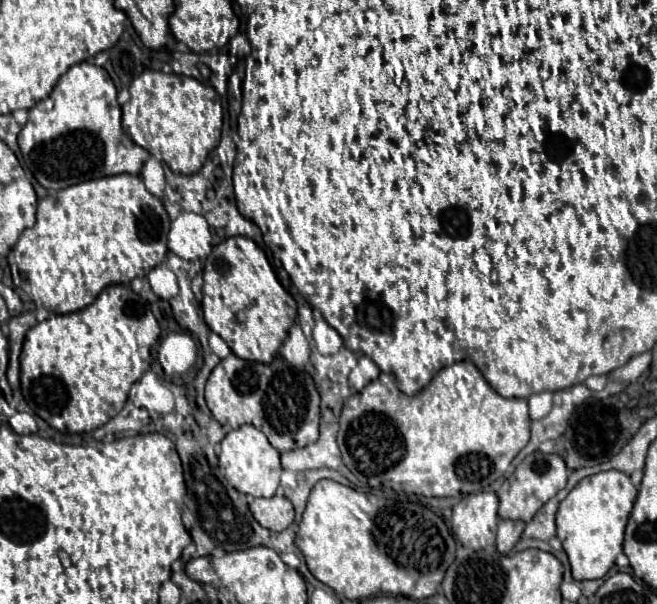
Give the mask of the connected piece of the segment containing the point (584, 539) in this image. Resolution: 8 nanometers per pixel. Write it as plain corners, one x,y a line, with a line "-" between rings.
607,470
583,478
559,504
557,510
557,538
569,556
575,580
603,578
615,564
617,554
623,550
623,532
631,514
637,488
629,476
619,470

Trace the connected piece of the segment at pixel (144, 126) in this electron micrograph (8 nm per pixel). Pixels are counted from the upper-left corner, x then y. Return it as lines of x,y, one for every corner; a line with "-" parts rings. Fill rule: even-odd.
145,70
131,86
131,100
123,104
123,130
135,144
161,154
160,158
175,174
195,174
201,170
207,154
219,144
223,126
223,107
217,92
195,78

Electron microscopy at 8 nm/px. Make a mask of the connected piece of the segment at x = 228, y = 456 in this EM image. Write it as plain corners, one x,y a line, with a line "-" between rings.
245,424
237,430
231,430
223,438
219,454
219,470
223,472
227,482
239,492
249,496
271,498
279,486
279,476
281,476
279,452
269,444
269,440
265,438
265,434
261,434
261,430

